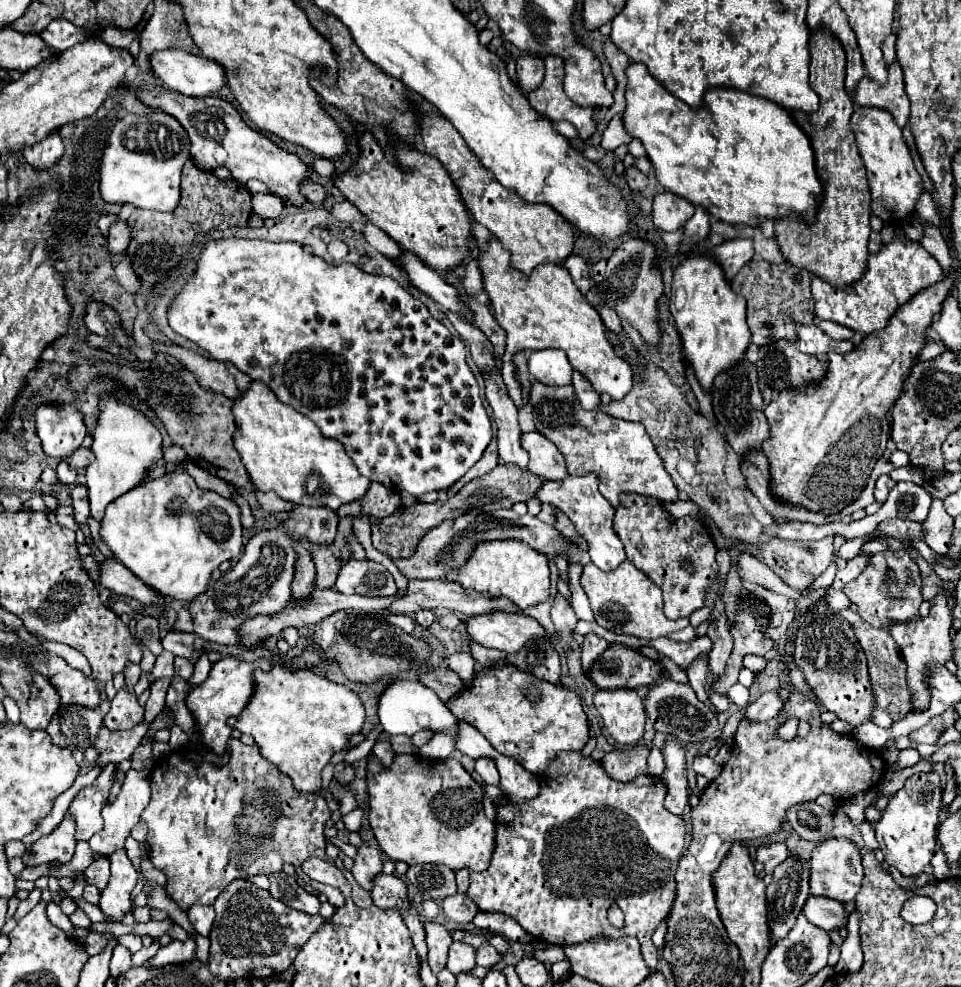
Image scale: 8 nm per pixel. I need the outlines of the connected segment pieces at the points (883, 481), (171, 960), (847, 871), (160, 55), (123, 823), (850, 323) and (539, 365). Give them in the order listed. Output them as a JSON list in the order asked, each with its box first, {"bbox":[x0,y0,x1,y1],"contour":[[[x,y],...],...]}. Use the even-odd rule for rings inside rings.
[{"bbox":[874,476,896,502],"contour":[[[880,476],[880,478],[876,480],[876,490],[874,490],[876,502],[884,502],[884,498],[888,498],[888,492],[892,490],[894,484],[896,484],[896,482],[894,482],[890,476]]]},{"bbox":[146,936,196,968],"contour":[[[192,936],[184,942],[172,940],[168,946],[162,946],[158,950],[158,954],[146,966],[160,968],[160,966],[166,966],[166,964],[182,964],[182,962],[194,960],[194,954],[196,954],[196,940]]]},{"bbox":[810,838,862,902],"contour":[[[826,838],[824,842],[820,842],[814,852],[810,862],[810,894],[820,894],[838,902],[850,902],[854,900],[856,892],[860,890],[860,882],[862,882],[862,856],[860,856],[860,848],[848,840],[848,838]]]},{"bbox":[148,48,224,98],"contour":[[[166,48],[166,50],[152,52],[148,56],[148,62],[150,62],[156,78],[162,82],[162,86],[166,86],[168,90],[180,92],[184,96],[196,96],[196,98],[212,96],[224,86],[222,66],[204,58],[204,56],[194,56],[194,54],[188,54],[184,50],[176,50],[176,48]]]},{"bbox":[90,768,150,858],"contour":[[[130,768],[130,770],[126,772],[126,778],[124,778],[124,784],[122,784],[122,790],[120,790],[118,798],[116,798],[112,804],[106,804],[106,806],[104,806],[104,810],[102,810],[104,828],[90,838],[90,848],[92,848],[96,854],[100,854],[100,856],[104,856],[104,858],[110,858],[116,850],[124,848],[126,836],[128,836],[130,830],[138,824],[142,810],[144,810],[144,808],[148,806],[148,802],[150,802],[150,778],[144,778],[144,776],[146,776],[146,774],[144,774],[142,770],[132,770],[132,768]]]},{"bbox":[812,238,944,334],"contour":[[[894,238],[890,244],[882,244],[876,254],[868,256],[866,272],[850,286],[834,288],[818,276],[812,276],[812,298],[816,302],[816,316],[822,320],[838,322],[862,334],[872,334],[876,330],[882,330],[888,324],[890,316],[896,312],[896,308],[908,302],[908,298],[940,282],[942,278],[944,270],[934,260],[934,256],[930,256],[920,246],[920,242]]]},{"bbox":[528,350,572,386],"contour":[[[536,350],[528,358],[530,376],[550,386],[566,386],[572,382],[572,366],[562,350]]]}]

